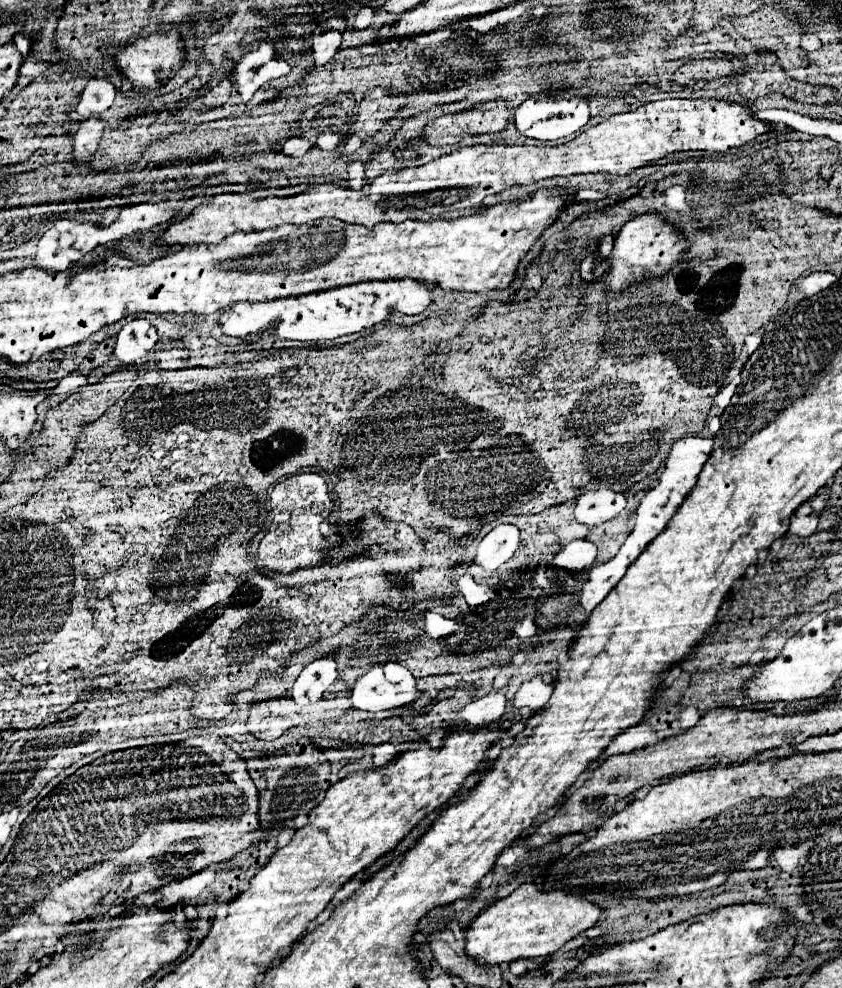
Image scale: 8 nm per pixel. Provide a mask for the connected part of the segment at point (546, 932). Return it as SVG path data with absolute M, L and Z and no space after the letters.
M532 882L520 884L510 896L492 902L464 930L464 952L478 964L510 964L518 958L538 958L556 952L570 938L592 928L602 910L564 892L540 892Z

